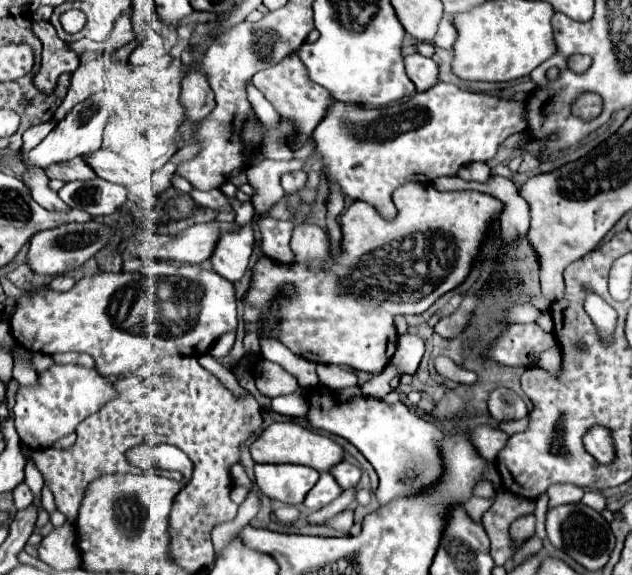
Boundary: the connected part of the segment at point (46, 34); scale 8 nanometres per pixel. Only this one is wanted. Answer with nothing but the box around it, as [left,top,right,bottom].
[29,20,79,94]

